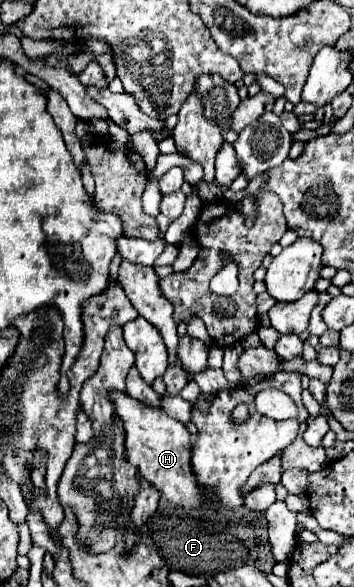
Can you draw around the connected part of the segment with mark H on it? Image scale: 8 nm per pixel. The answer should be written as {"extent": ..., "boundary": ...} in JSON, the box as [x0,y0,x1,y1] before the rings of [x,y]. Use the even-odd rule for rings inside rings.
{"extent":[110,391,204,509],"boundary":[[[112,391],[110,401],[114,405],[116,415],[124,423],[126,429],[126,455],[128,461],[140,471],[144,479],[148,479],[168,501],[174,505],[182,505],[186,509],[196,509],[198,503],[204,501],[202,489],[196,485],[196,477],[190,469],[190,433],[178,421],[168,417],[162,409],[144,405],[122,391]]]}

